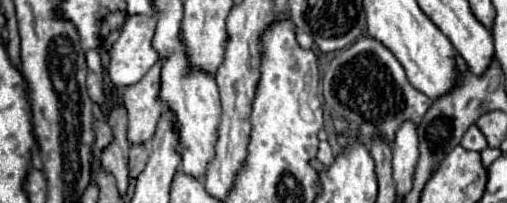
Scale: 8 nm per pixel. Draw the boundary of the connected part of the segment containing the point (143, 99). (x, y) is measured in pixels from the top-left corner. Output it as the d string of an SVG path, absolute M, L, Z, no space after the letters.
M157 61L139 83L125 87L123 101L129 115L129 143L149 141L153 137L163 111L161 101L157 101L157 89L161 89L161 61Z

